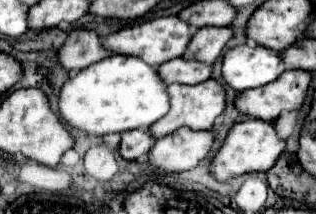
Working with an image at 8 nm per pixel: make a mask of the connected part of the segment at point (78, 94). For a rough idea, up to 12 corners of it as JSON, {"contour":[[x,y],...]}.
{"contour":[[115,54],[65,82],[59,112],[93,136],[149,128],[167,82]]}

